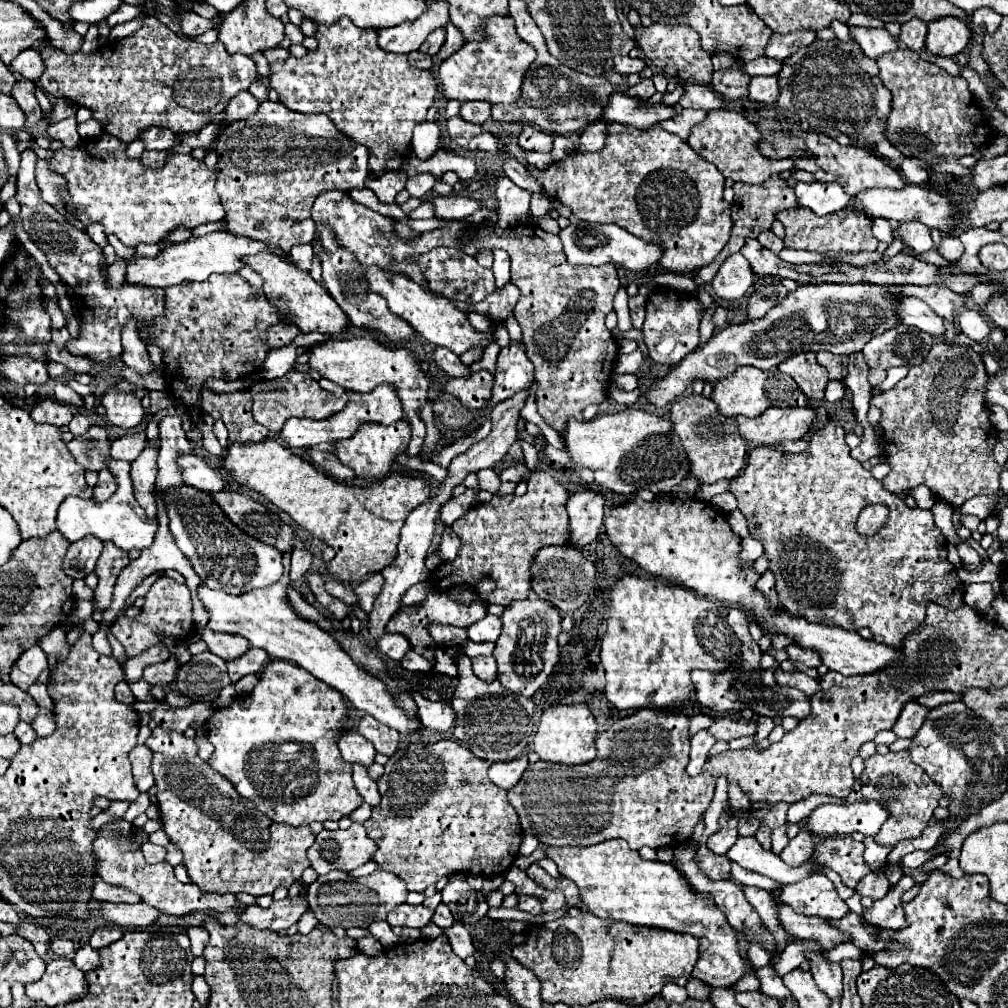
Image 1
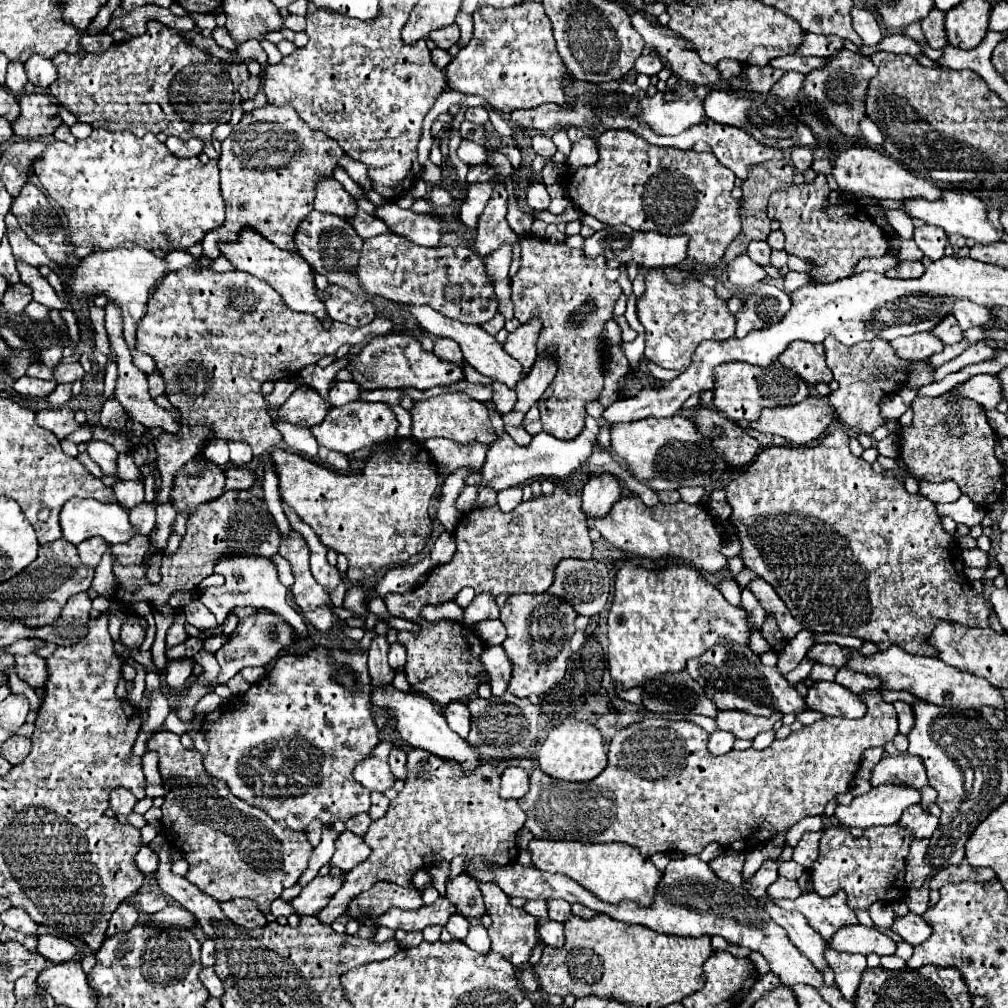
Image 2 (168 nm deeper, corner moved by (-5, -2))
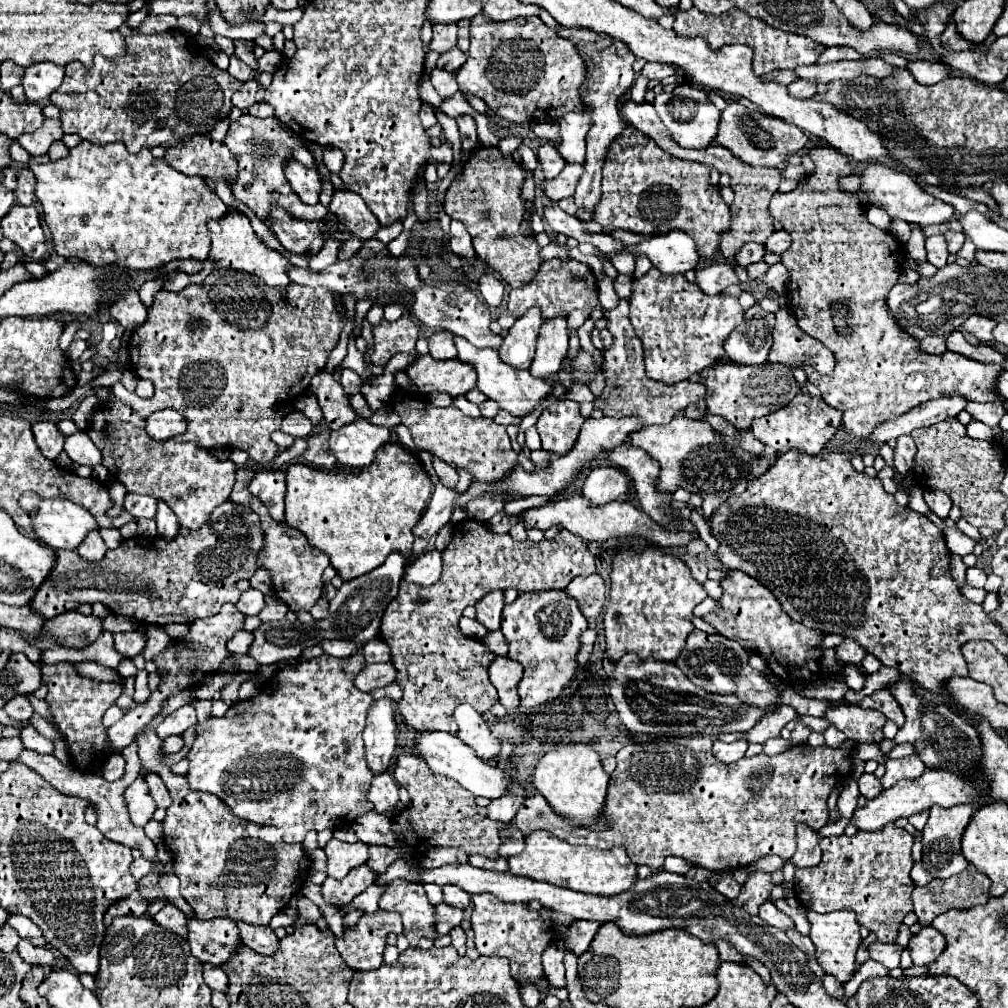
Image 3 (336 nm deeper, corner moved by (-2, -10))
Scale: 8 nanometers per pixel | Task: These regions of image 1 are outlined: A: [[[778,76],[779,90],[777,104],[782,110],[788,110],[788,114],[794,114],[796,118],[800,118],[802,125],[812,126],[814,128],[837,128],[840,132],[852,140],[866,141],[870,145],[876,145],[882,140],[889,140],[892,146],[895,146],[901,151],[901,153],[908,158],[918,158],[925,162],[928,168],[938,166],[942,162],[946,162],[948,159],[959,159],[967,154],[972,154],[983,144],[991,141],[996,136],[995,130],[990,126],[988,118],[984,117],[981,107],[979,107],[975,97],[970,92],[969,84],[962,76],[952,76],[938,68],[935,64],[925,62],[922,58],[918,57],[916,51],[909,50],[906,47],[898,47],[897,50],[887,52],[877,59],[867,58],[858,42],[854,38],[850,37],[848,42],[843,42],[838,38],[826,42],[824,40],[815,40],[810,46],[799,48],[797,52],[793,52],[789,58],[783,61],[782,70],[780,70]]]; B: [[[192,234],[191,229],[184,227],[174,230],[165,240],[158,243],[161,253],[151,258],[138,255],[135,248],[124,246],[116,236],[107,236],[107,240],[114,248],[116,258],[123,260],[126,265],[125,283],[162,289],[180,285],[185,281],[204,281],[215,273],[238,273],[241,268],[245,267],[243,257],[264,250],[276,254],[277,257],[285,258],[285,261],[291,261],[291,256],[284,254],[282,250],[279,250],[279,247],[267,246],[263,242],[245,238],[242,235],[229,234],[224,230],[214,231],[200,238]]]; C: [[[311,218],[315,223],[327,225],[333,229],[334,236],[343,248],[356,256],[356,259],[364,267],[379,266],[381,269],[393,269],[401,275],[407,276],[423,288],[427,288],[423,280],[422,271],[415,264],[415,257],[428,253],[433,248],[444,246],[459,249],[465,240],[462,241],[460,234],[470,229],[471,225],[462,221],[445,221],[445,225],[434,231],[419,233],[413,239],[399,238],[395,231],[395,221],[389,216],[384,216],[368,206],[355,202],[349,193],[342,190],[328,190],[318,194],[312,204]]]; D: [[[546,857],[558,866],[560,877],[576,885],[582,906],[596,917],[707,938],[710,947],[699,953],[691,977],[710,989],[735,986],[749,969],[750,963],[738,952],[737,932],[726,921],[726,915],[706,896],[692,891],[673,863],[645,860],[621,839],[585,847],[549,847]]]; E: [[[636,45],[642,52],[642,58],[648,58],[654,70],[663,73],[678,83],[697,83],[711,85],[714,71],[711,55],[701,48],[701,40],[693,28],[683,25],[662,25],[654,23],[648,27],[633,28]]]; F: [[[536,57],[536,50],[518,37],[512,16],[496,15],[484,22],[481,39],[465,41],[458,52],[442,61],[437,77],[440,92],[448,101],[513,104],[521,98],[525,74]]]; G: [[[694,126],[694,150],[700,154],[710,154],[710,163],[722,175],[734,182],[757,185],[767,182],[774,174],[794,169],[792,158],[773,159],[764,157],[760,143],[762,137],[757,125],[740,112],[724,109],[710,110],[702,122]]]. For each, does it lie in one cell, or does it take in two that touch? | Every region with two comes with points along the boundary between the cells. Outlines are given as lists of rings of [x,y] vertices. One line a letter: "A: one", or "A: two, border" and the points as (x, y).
A: two, border (876, 59), (877, 76), (891, 94), (890, 108), (883, 127), (883, 135), (887, 139)
B: two, border (191, 235), (183, 241), (167, 244), (161, 249)
C: one
D: one
E: one
F: one
G: one

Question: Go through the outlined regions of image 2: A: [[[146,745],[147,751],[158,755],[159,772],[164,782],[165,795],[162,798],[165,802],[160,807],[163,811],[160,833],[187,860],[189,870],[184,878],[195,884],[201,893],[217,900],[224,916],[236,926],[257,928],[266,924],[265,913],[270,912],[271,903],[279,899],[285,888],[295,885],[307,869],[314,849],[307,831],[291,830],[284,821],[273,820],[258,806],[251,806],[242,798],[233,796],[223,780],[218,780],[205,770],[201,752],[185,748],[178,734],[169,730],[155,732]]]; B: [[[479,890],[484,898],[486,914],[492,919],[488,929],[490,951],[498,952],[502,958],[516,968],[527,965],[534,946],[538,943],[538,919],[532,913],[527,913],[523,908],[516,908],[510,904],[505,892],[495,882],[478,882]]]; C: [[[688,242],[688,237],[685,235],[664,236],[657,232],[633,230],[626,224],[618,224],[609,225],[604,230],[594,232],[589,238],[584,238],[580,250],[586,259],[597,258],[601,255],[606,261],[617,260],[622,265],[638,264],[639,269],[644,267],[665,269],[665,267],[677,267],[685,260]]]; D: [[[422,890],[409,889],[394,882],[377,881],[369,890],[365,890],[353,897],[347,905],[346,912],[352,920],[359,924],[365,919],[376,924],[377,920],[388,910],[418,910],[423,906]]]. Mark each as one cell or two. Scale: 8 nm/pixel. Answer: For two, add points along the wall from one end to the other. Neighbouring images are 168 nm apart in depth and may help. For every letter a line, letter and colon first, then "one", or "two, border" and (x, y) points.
A: two, border (218, 902), (237, 896), (248, 897), (264, 914)
B: one
C: one
D: one

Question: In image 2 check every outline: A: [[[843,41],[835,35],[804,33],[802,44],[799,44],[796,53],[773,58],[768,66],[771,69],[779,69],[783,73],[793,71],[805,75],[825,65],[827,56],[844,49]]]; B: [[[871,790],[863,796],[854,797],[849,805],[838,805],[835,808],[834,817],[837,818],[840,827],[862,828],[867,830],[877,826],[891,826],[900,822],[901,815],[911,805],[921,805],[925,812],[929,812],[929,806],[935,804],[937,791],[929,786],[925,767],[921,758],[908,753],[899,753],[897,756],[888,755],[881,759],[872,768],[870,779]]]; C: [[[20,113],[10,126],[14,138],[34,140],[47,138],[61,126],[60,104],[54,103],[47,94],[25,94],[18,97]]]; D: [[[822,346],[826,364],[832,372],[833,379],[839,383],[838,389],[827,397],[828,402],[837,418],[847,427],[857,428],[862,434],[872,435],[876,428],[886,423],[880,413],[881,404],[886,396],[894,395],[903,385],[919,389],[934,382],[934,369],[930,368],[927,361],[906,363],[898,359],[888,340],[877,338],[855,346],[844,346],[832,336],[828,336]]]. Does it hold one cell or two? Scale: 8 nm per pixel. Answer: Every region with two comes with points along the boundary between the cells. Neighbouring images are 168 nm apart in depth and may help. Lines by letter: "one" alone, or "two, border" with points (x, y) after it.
A: two, border (796, 53), (811, 56), (825, 58)
B: two, border (872, 787), (888, 782), (895, 785), (908, 785), (920, 794), (919, 804)
C: one
D: one

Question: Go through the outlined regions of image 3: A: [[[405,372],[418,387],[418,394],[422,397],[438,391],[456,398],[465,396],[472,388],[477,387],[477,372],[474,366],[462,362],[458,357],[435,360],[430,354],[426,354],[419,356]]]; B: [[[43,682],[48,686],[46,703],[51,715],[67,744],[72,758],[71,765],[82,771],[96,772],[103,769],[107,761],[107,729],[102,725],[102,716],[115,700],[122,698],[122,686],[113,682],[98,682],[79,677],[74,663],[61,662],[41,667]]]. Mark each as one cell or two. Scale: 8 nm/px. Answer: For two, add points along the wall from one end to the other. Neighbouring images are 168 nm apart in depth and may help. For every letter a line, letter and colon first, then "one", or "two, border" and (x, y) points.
A: one
B: one

